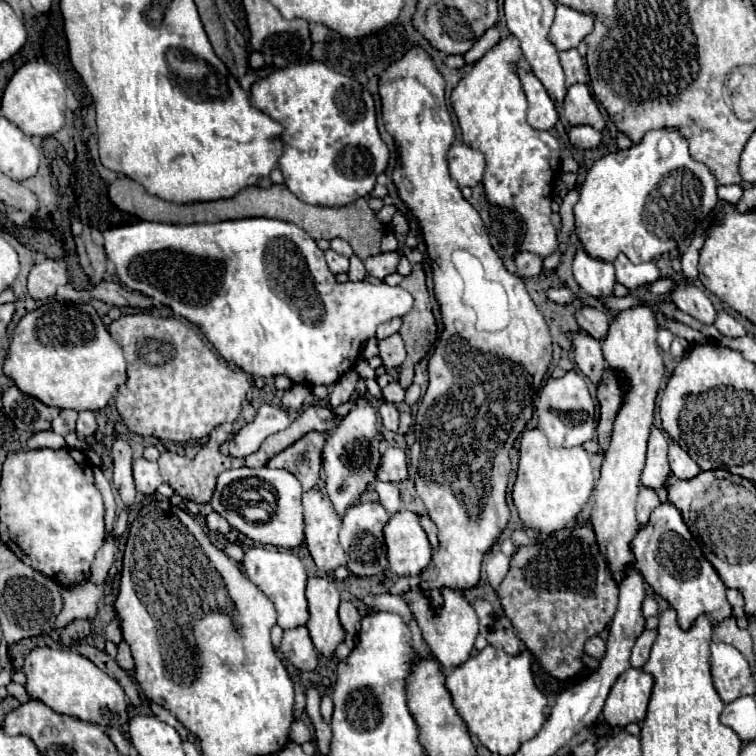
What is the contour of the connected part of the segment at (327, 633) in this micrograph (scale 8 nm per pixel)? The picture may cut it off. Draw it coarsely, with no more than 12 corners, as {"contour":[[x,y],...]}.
{"contour":[[310,577],[306,623],[320,655],[332,659],[346,631],[334,583]]}

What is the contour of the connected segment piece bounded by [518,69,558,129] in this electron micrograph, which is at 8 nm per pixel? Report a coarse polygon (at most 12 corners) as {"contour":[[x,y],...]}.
{"contour":[[518,69],[526,97],[528,123],[552,129],[558,109],[536,75]]}

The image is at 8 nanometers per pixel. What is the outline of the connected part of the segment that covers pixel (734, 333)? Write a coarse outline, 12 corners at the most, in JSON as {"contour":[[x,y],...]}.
{"contour":[[726,311],[716,313],[716,327],[726,337],[748,335],[742,321]]}

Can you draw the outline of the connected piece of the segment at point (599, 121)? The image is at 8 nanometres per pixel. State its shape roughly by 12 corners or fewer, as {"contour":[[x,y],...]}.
{"contour":[[584,83],[568,89],[562,119],[604,129],[602,113]]}

